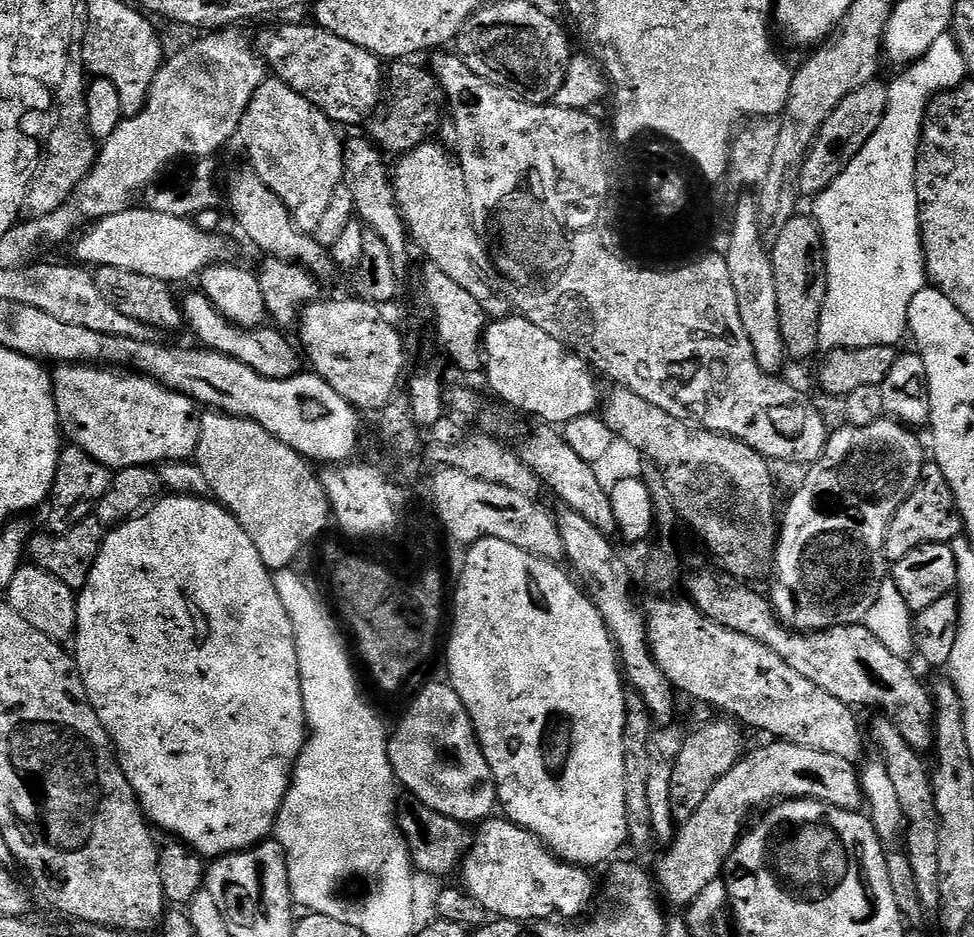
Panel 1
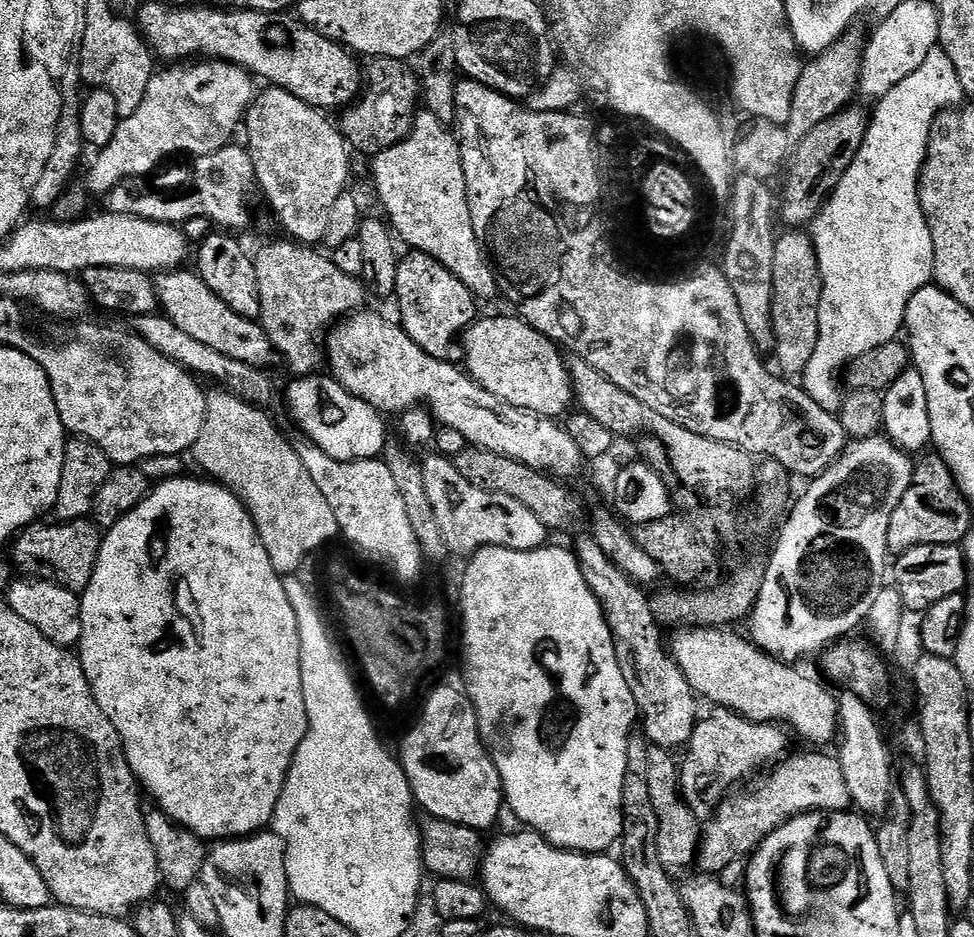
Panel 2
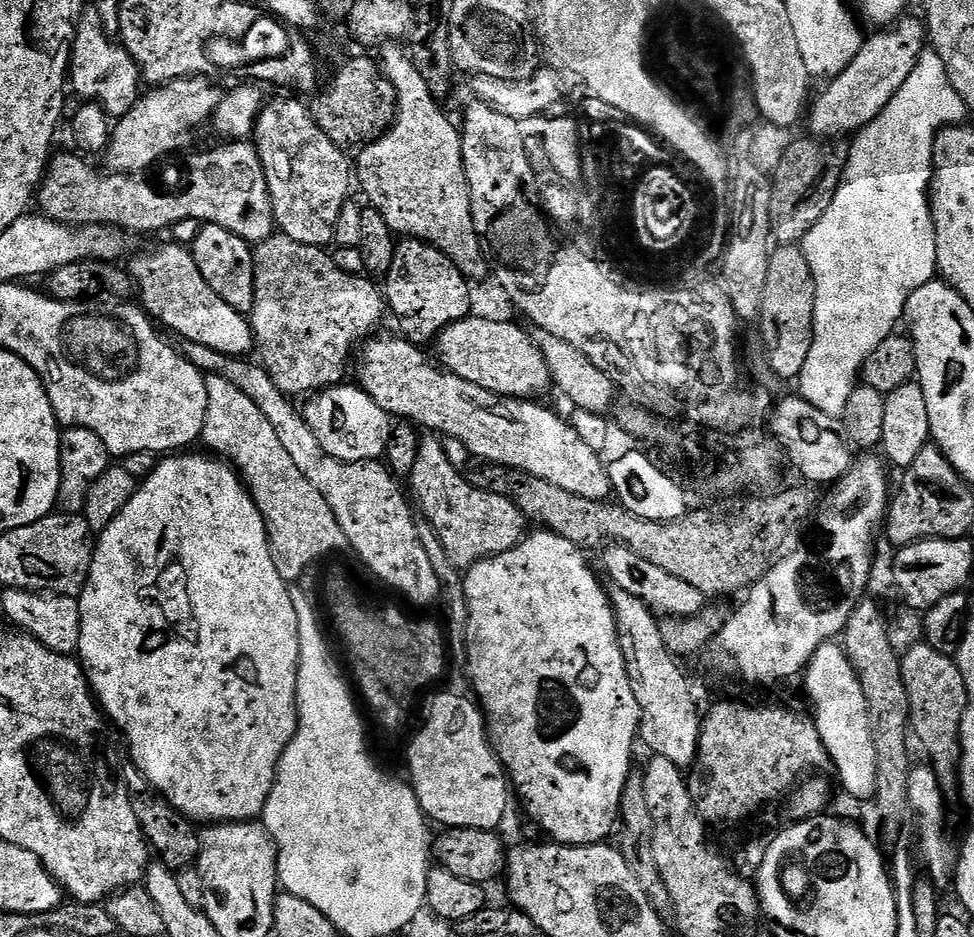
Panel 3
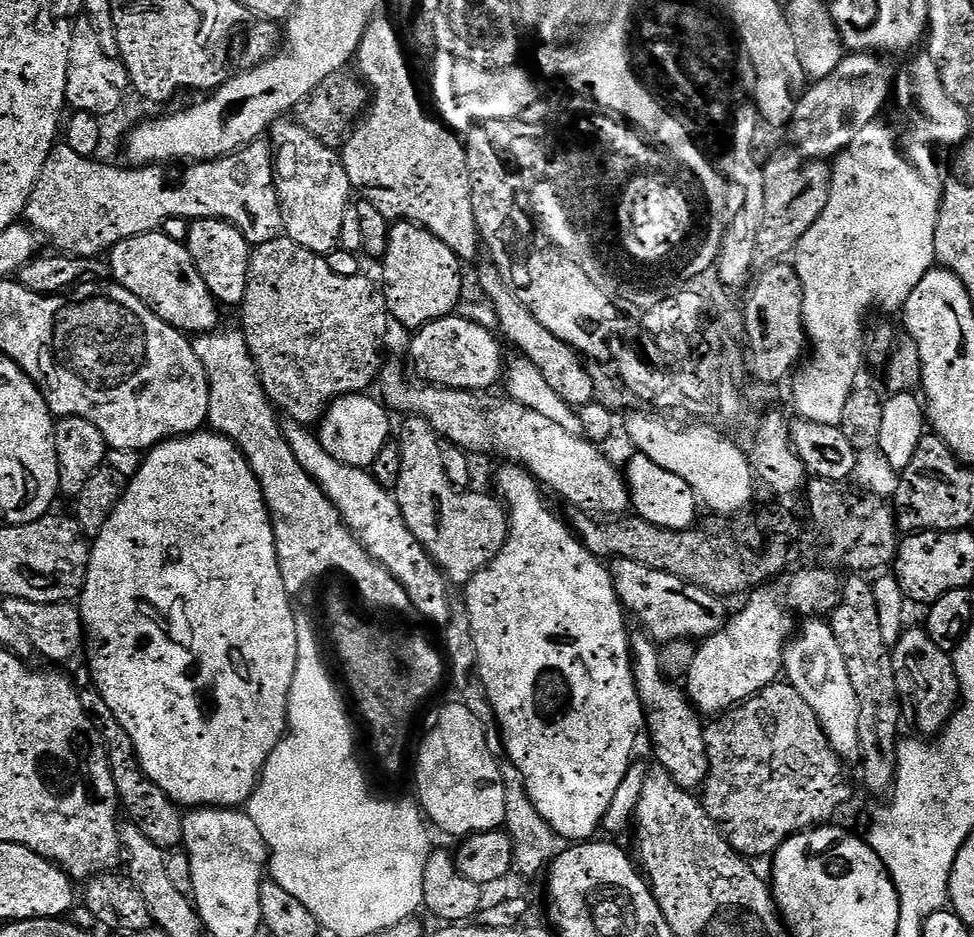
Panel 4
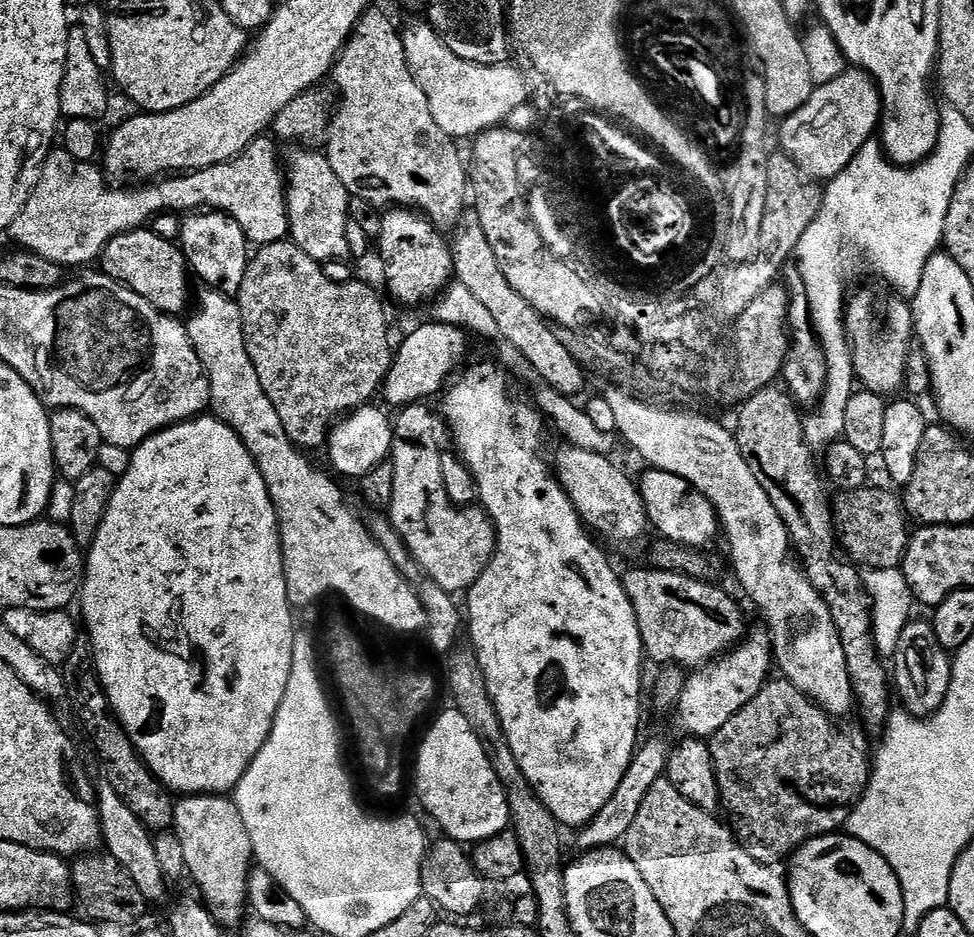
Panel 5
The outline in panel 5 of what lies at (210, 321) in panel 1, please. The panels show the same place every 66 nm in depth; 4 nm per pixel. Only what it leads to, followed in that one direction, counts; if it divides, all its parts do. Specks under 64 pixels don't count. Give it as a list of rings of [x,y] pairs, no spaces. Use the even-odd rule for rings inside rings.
[[[147,227],[118,234],[118,238],[111,240],[104,253],[100,255],[98,268],[103,275],[108,276],[111,280],[117,280],[119,284],[125,284],[130,290],[134,290],[134,294],[138,294],[138,298],[146,298],[146,302],[150,302],[150,306],[154,306],[168,316],[179,317],[180,311],[184,307],[186,307],[185,309],[189,307],[188,276],[190,280],[190,269],[188,260],[181,252],[179,243],[166,238],[158,238],[158,234],[154,234]]]

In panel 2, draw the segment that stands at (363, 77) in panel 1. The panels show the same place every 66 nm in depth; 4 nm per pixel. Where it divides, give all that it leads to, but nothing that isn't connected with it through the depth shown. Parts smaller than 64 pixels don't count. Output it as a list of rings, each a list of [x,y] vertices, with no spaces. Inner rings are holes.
[[[144,4],[140,8],[138,27],[148,47],[164,62],[184,62],[189,58],[226,60],[320,111],[349,107],[364,85],[359,61],[343,45],[309,27],[294,24],[287,29],[274,24],[273,20],[267,12],[248,9],[171,8],[168,4]]]

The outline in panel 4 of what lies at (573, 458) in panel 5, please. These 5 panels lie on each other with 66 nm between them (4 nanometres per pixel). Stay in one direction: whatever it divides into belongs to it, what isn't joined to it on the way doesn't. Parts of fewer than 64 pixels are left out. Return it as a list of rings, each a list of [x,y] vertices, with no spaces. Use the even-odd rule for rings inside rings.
[[[388,362],[380,369],[378,389],[380,388],[381,394],[379,395],[393,413],[404,412],[403,414],[421,416],[423,420],[430,422],[433,430],[447,443],[457,444],[469,454],[493,452],[494,455],[501,456],[501,461],[527,468],[545,489],[553,488],[562,499],[574,504],[572,506],[575,509],[591,512],[601,518],[616,518],[629,511],[630,497],[625,473],[621,469],[619,472],[591,440],[585,439],[584,436],[569,434],[566,430],[562,430],[562,426],[550,422],[550,418],[538,414],[538,410],[530,410],[518,401],[505,398],[503,395],[500,397],[492,396],[496,394],[481,394],[479,391],[464,392],[460,388],[441,388],[429,383],[423,386],[416,384],[411,384],[404,377],[404,368],[400,364]]]

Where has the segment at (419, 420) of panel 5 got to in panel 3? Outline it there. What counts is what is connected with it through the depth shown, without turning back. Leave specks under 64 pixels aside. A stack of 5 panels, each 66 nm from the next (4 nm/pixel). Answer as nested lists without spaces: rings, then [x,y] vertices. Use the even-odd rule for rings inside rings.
[[[428,434],[423,437],[420,441],[420,445],[416,450],[416,457],[414,458],[414,468],[412,470],[412,475],[410,477],[410,483],[412,483],[412,492],[411,495],[414,497],[416,495],[415,503],[418,505],[420,503],[420,508],[424,511],[422,514],[423,519],[428,521],[430,526],[433,527],[433,530],[436,532],[438,538],[441,540],[442,546],[445,547],[446,554],[449,555],[450,562],[454,564],[456,568],[459,570],[467,570],[472,567],[472,565],[476,564],[479,560],[483,560],[489,556],[497,556],[498,554],[502,554],[503,552],[509,552],[509,550],[514,547],[515,544],[519,544],[521,540],[524,539],[526,535],[526,529],[524,529],[524,524],[526,525],[526,517],[523,512],[521,512],[520,508],[513,500],[508,500],[502,494],[494,494],[493,492],[487,492],[486,490],[482,490],[481,488],[475,488],[473,486],[471,479],[467,475],[464,476],[462,474],[461,469],[455,468],[454,466],[450,466],[450,462],[446,462],[446,454],[442,450],[442,446],[440,445],[440,440],[437,439],[435,435]]]

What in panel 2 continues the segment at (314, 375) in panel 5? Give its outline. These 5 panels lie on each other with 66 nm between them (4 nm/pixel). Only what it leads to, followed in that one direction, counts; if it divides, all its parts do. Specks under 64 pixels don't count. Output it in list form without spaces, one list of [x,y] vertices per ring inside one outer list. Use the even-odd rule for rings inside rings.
[[[291,238],[283,239],[276,240],[273,244],[264,244],[254,252],[260,299],[258,323],[264,327],[270,342],[282,357],[282,364],[284,360],[285,366],[293,372],[291,375],[299,378],[311,376],[319,369],[316,367],[322,364],[322,341],[326,333],[341,318],[365,307],[366,289],[357,277],[342,274],[342,270],[338,270],[338,266],[332,261],[331,255],[307,244],[298,244]]]

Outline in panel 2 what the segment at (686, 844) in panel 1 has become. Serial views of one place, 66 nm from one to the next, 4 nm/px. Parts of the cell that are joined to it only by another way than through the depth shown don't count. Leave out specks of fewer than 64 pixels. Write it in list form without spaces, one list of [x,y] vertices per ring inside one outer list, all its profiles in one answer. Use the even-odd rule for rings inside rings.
[[[824,750],[808,751],[812,752],[800,752],[797,756],[781,759],[764,774],[769,776],[761,775],[755,781],[757,784],[753,788],[746,789],[740,797],[729,795],[716,805],[709,815],[713,816],[705,824],[703,821],[699,833],[698,864],[700,860],[701,873],[720,874],[716,872],[726,871],[735,860],[751,857],[765,837],[801,812],[843,812],[852,804],[850,790],[846,790],[846,774],[842,774],[839,759],[835,755],[827,756]]]

